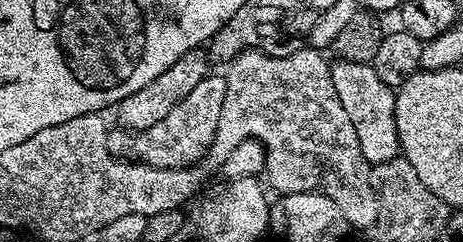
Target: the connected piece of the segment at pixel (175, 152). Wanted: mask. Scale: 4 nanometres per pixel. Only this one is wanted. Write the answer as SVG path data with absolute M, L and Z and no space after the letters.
M208 73L201 84L197 84L197 88L193 88L193 92L189 92L189 96L185 96L185 100L181 100L177 108L173 108L169 116L165 116L165 120L161 120L161 124L153 124L153 128L138 132L112 129L109 134L112 142L110 145L117 151L118 157L143 162L146 166L156 166L162 170L194 167L194 162L215 145L215 133L221 108L225 104L226 87L227 80L222 73Z

